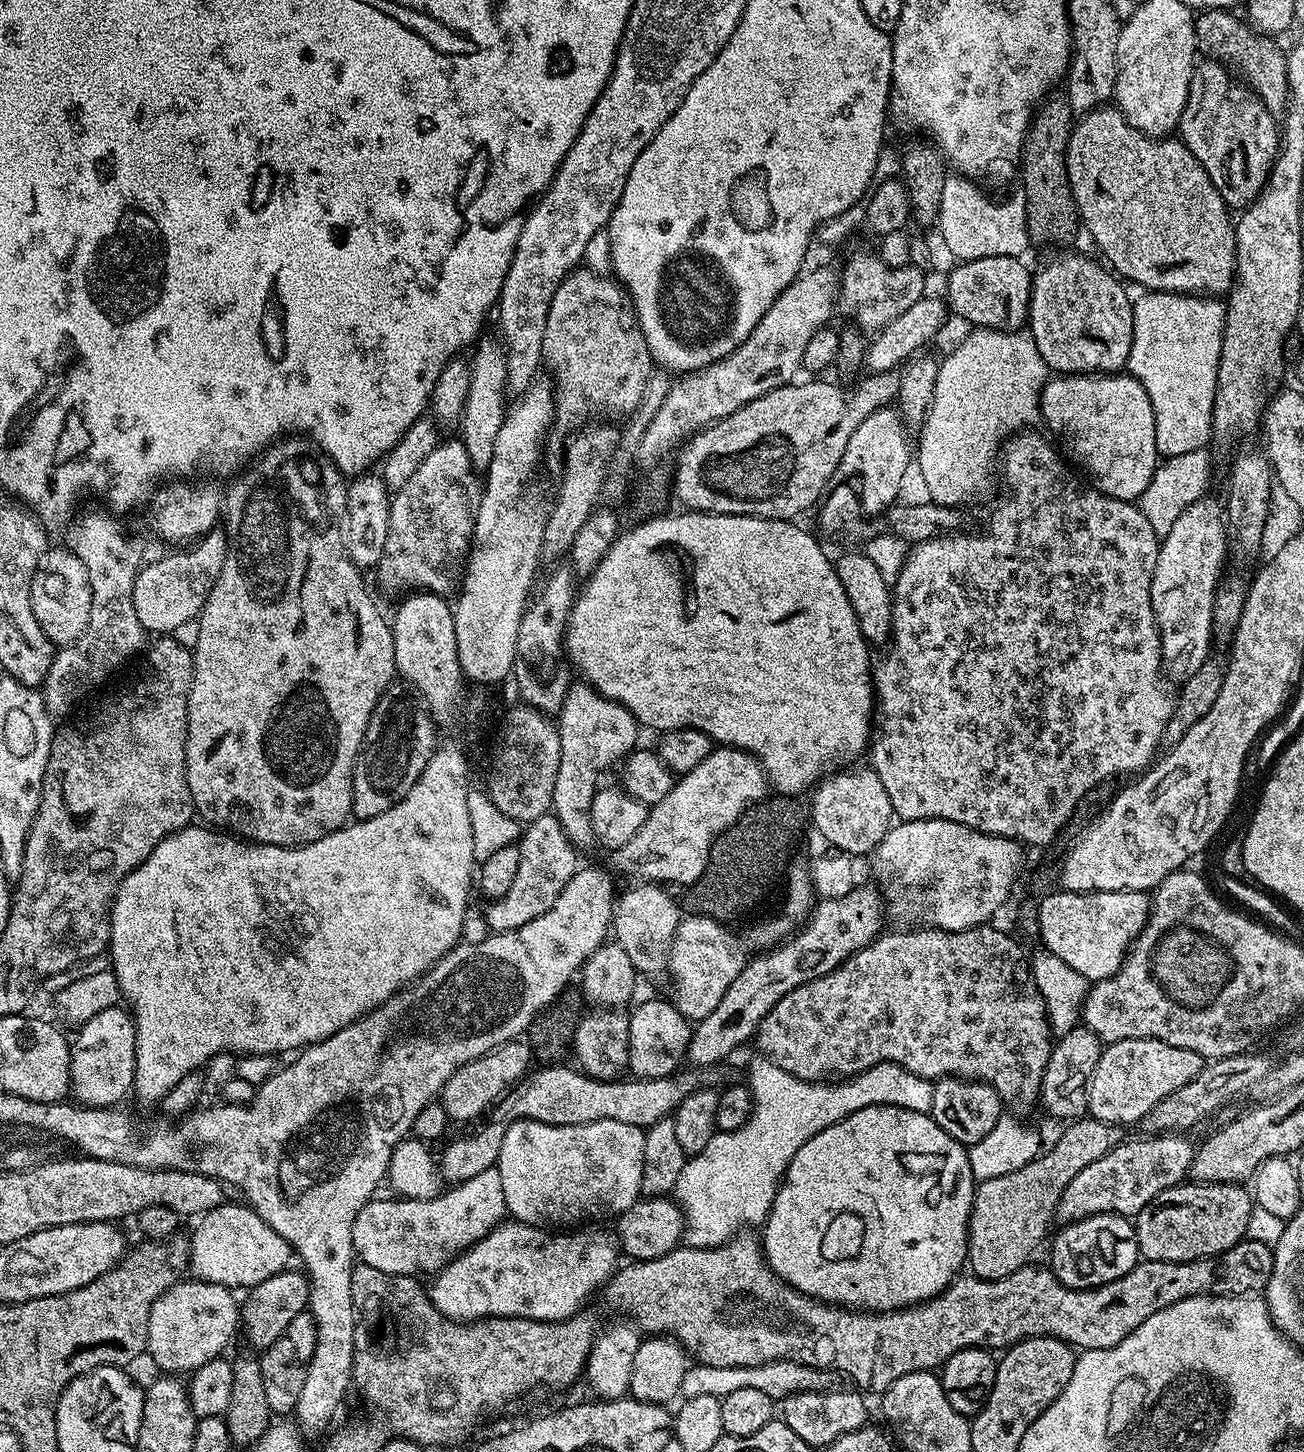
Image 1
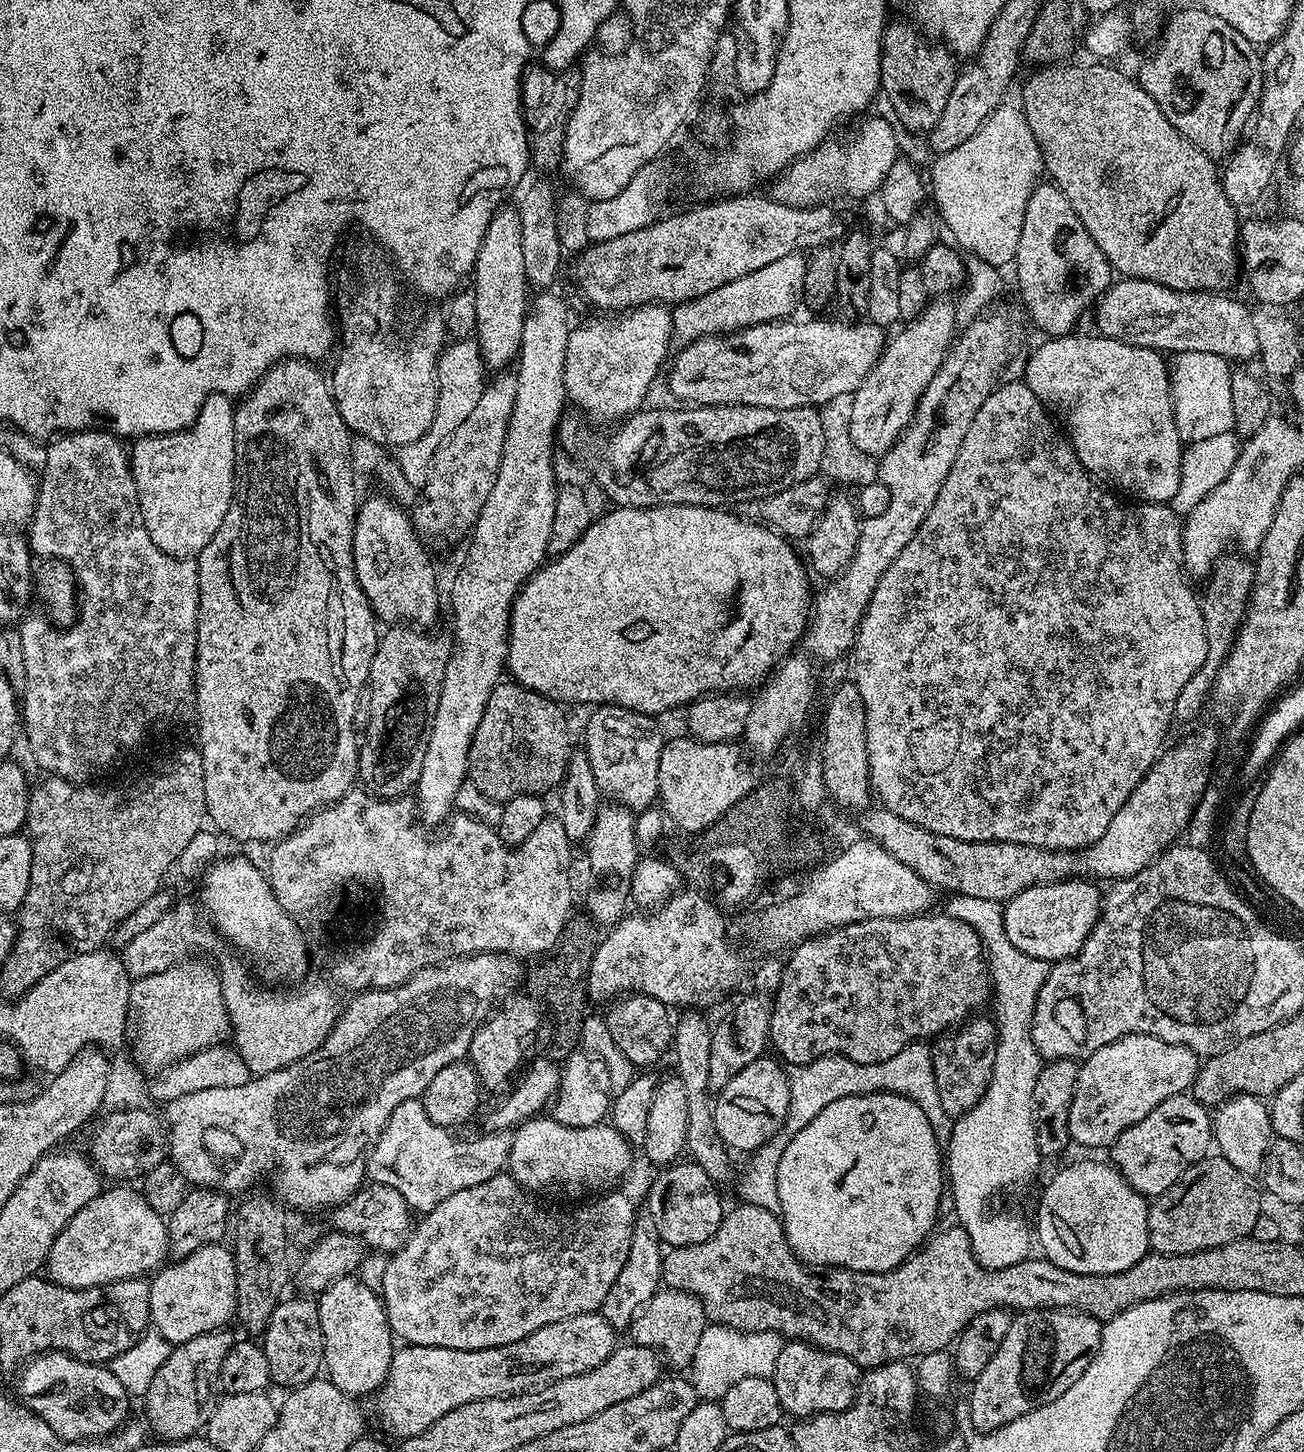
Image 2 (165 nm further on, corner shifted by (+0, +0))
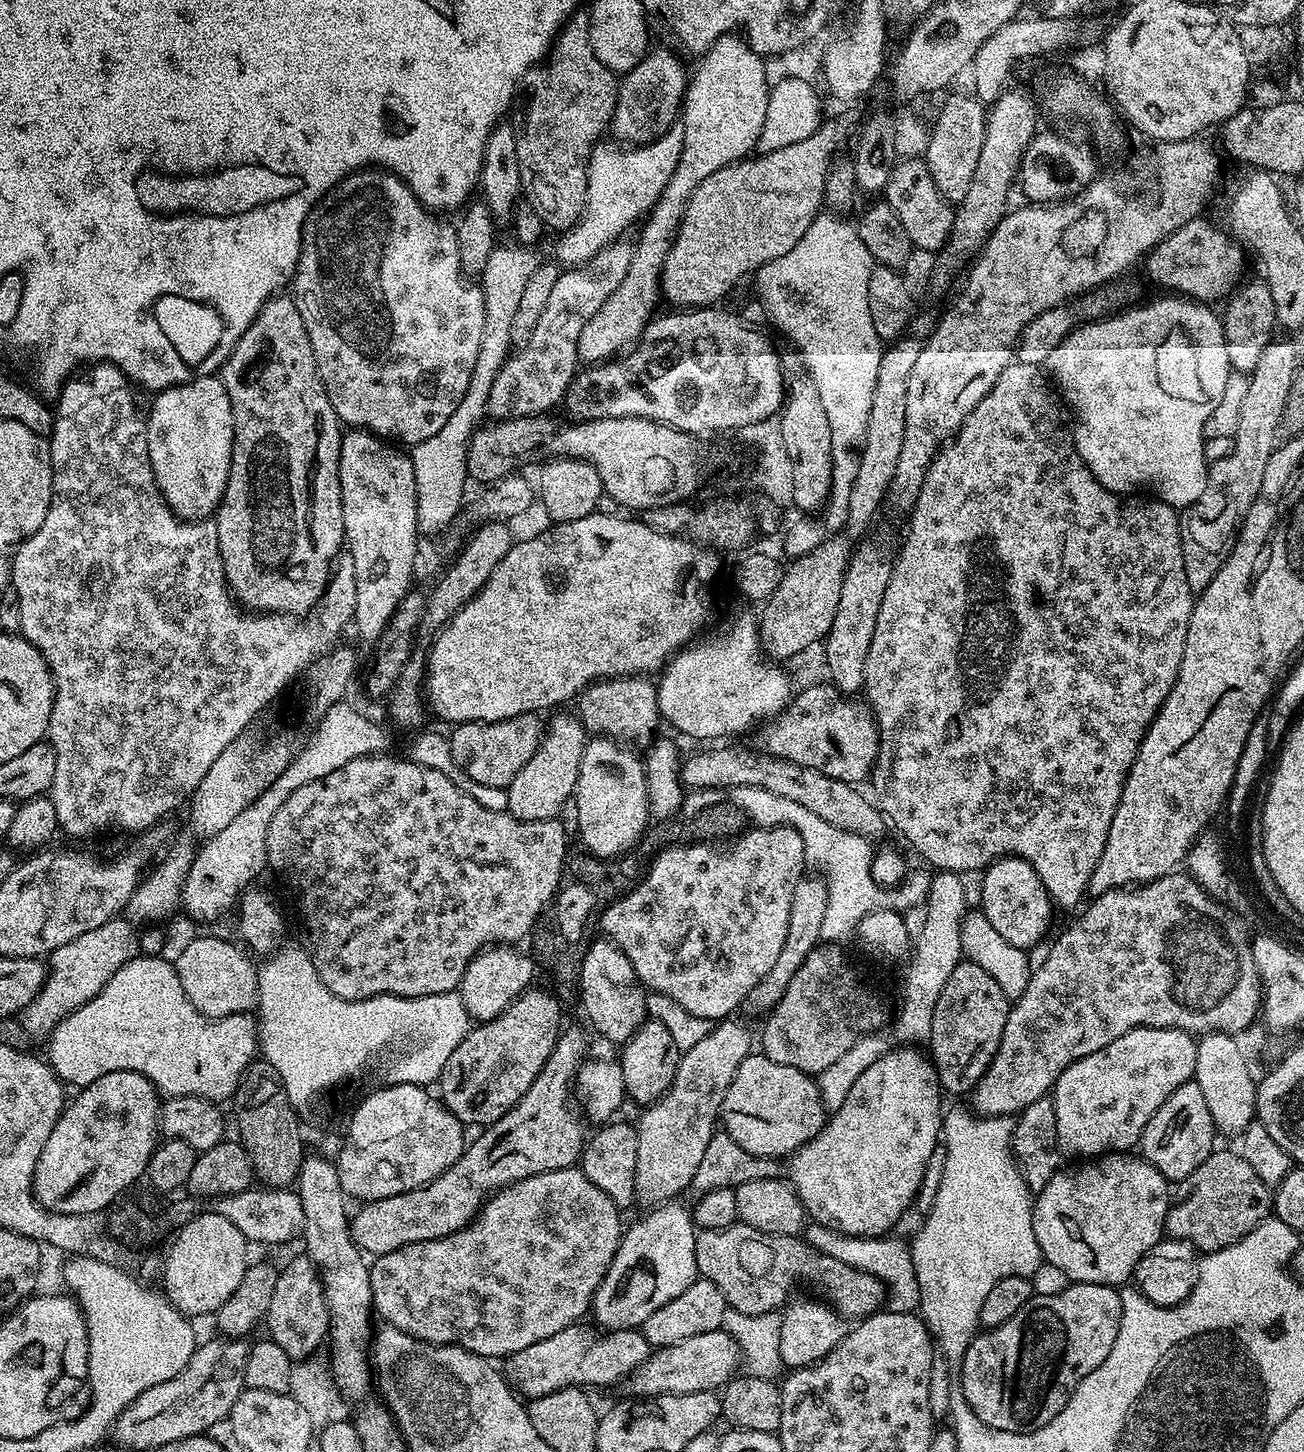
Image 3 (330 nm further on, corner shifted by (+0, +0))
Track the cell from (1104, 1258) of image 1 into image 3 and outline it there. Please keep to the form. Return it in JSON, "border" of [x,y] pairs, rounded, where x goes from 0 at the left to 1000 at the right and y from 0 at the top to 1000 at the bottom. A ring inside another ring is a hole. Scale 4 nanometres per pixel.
{"border":[[[851,793],[826,802],[828,802],[826,804],[817,804],[810,807],[794,824],[791,846],[793,853],[796,853],[798,864],[826,884],[864,885],[869,881],[873,868],[893,851],[897,813],[873,795]]]}

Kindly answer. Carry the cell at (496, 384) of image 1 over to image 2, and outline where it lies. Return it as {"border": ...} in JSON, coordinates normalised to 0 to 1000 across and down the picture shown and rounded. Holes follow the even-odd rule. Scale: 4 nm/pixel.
{"border":[[[384,142],[379,148],[376,150],[376,156],[373,156],[373,161],[370,164],[370,169],[367,172],[367,178],[365,178],[365,184],[363,185],[363,200],[366,205],[366,220],[364,227],[364,233],[368,238],[368,243],[371,247],[372,254],[377,255],[377,253],[383,253],[380,255],[387,255],[390,250],[395,249],[399,244],[399,236],[400,236],[400,225],[402,224],[402,220],[405,216],[405,210],[406,209],[406,196],[403,191],[403,180],[400,178],[400,150],[399,149],[398,143]]]}

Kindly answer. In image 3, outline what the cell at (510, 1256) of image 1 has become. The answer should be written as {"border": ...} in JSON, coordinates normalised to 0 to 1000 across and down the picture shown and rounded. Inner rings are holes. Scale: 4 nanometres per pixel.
{"border":[[[443,803],[400,811],[374,824],[364,840],[354,847],[335,854],[324,854],[295,865],[288,866],[284,871],[284,886],[288,906],[291,908],[292,906],[292,910],[301,912],[305,916],[331,926],[350,926],[359,931],[375,935],[393,934],[397,930],[403,930],[403,927],[410,927],[410,924],[416,924],[416,921],[422,921],[422,919],[428,919],[428,916],[434,916],[446,908],[444,906],[452,906],[454,895],[464,877],[468,875],[475,853],[479,851],[479,844],[475,843],[475,837],[477,835],[472,829],[465,822],[462,822],[462,820],[459,820],[459,817],[456,817],[456,814],[452,814],[452,811],[449,811],[449,809]]]}

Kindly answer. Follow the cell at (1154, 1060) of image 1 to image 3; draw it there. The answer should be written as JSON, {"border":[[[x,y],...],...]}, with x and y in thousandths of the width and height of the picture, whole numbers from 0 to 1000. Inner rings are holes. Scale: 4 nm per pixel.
{"border":[[[870,708],[860,715],[854,715],[851,720],[827,729],[810,744],[805,753],[808,759],[808,770],[811,773],[811,789],[817,797],[840,798],[851,793],[865,793],[874,787],[874,782],[879,778],[879,773],[906,748],[917,740],[917,716],[915,711],[903,708]]]}

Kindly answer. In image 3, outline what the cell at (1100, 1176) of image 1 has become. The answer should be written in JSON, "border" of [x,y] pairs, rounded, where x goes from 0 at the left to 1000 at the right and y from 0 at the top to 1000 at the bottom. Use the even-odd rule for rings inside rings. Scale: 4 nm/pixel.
{"border":[[[913,743],[906,748],[903,748],[903,751],[900,751],[900,753],[897,753],[897,756],[894,756],[893,761],[887,765],[885,770],[882,770],[882,773],[879,773],[879,778],[874,782],[873,793],[897,814],[904,814],[913,809],[916,809],[916,806],[919,806],[919,803],[922,803],[922,800],[925,800],[925,798],[931,792],[932,788],[929,787],[933,784],[934,784],[933,774],[928,770],[928,762],[925,762],[922,748],[919,748],[916,743]]]}

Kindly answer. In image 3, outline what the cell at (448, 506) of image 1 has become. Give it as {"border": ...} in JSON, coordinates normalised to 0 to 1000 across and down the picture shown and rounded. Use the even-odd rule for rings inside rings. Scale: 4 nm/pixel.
{"border":[[[474,165],[451,181],[430,187],[419,211],[416,211],[416,219],[413,219],[405,233],[396,239],[399,240],[396,242],[395,240],[384,251],[379,266],[376,266],[373,284],[378,290],[420,285],[426,278],[429,279],[433,275],[443,257],[443,230],[446,230],[446,225],[462,212],[466,203],[474,200],[480,186],[483,186],[485,169],[480,166]]]}

